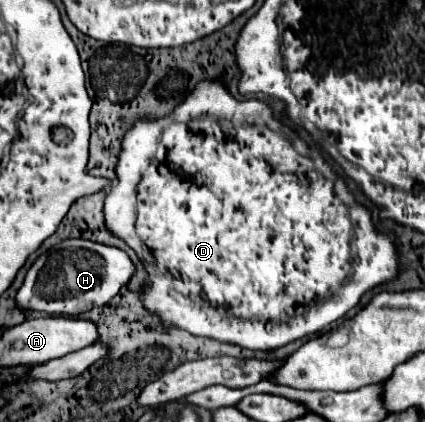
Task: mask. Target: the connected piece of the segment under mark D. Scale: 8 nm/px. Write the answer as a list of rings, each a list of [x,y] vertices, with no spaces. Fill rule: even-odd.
[[[204,80],[204,82],[200,82],[200,84],[196,86],[196,90],[194,90],[186,100],[184,100],[184,104],[180,104],[180,106],[174,110],[174,114],[172,114],[170,118],[164,118],[164,120],[152,120],[152,122],[146,122],[146,120],[142,120],[142,118],[140,118],[140,120],[132,126],[132,130],[126,134],[126,138],[124,138],[124,148],[122,148],[122,152],[120,152],[120,162],[118,162],[118,166],[116,166],[118,180],[116,180],[116,184],[110,188],[110,192],[108,192],[108,196],[106,196],[106,202],[104,202],[104,208],[106,208],[106,226],[112,230],[112,234],[116,234],[116,236],[120,236],[122,240],[126,240],[126,242],[128,242],[128,244],[130,244],[130,246],[140,254],[140,256],[143,257],[143,255],[146,254],[146,260],[144,260],[144,262],[150,262],[150,258],[152,258],[152,262],[154,262],[160,270],[162,270],[162,268],[166,268],[170,274],[180,274],[180,278],[182,278],[182,282],[184,282],[184,284],[174,286],[174,280],[170,280],[170,276],[166,276],[166,272],[158,272],[158,268],[154,268],[154,264],[148,264],[150,280],[148,280],[148,288],[142,292],[142,302],[144,302],[144,306],[146,306],[146,308],[150,308],[150,312],[156,312],[156,314],[162,318],[162,322],[164,322],[164,324],[168,324],[168,326],[176,326],[176,328],[182,328],[182,330],[188,330],[188,332],[192,332],[192,334],[196,334],[196,336],[210,336],[210,338],[216,338],[216,340],[220,340],[220,342],[224,342],[224,340],[226,340],[226,342],[232,342],[232,344],[238,344],[238,346],[244,346],[244,348],[250,348],[250,350],[280,348],[280,346],[284,346],[284,344],[288,344],[288,342],[292,342],[292,340],[296,340],[296,338],[302,338],[302,336],[306,336],[306,334],[312,334],[312,332],[322,330],[322,328],[326,328],[328,324],[336,322],[336,320],[338,320],[338,318],[342,318],[350,308],[354,308],[354,306],[358,304],[360,296],[362,296],[366,290],[370,290],[370,288],[378,286],[380,282],[388,282],[388,280],[392,280],[392,278],[398,274],[398,256],[396,256],[394,238],[392,238],[390,234],[378,234],[378,232],[372,228],[371,210],[357,203],[352,198],[353,196],[348,192],[344,182],[337,178],[334,186],[334,182],[332,182],[330,178],[326,178],[326,176],[320,172],[324,167],[330,168],[330,166],[324,161],[322,152],[320,152],[318,148],[310,148],[308,144],[305,143],[305,140],[300,137],[299,142],[294,140],[294,146],[292,146],[292,142],[290,142],[288,138],[282,138],[282,136],[280,136],[280,134],[287,137],[290,136],[292,139],[293,135],[293,131],[284,126],[281,120],[282,119],[277,119],[272,116],[272,110],[270,110],[268,106],[264,106],[262,102],[258,102],[258,100],[236,102],[220,82],[208,82],[208,80]]]

